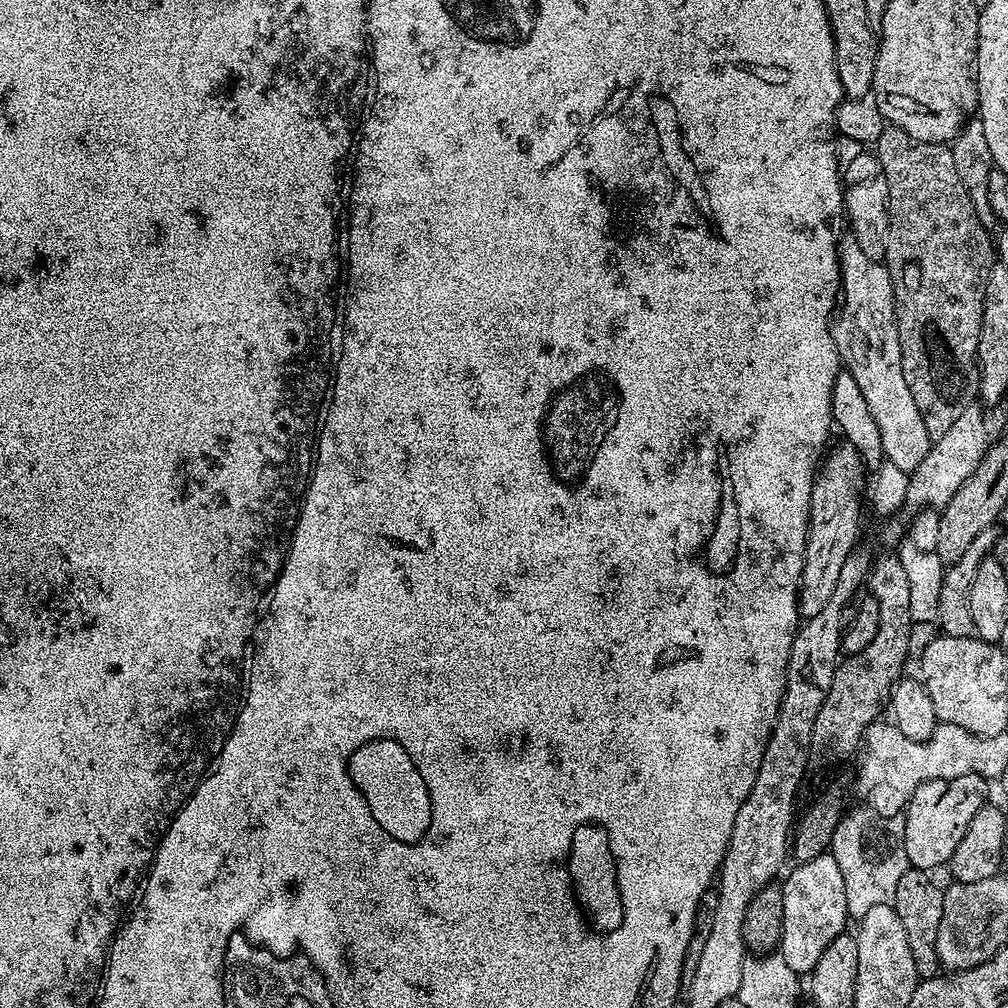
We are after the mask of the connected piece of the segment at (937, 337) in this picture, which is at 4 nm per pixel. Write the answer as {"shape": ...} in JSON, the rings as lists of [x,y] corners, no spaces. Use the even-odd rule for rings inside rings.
{"shape":[[[885,126],[876,142],[874,143],[874,155],[878,158],[878,162],[882,162],[882,174],[886,178],[886,186],[888,187],[888,241],[884,247],[883,259],[886,261],[888,274],[892,278],[892,297],[896,303],[896,325],[898,326],[898,342],[902,346],[902,374],[906,374],[906,386],[910,386],[910,394],[914,398],[914,403],[918,406],[918,414],[922,414],[922,422],[926,422],[926,430],[933,438],[946,434],[946,430],[950,430],[950,426],[954,426],[954,422],[958,422],[958,418],[962,418],[962,414],[967,408],[973,407],[974,401],[977,399],[980,391],[980,366],[976,355],[978,354],[978,338],[980,337],[980,327],[982,326],[982,302],[986,294],[986,278],[990,278],[990,270],[994,263],[994,240],[990,236],[989,229],[984,228],[980,221],[980,215],[976,212],[976,205],[972,203],[972,198],[968,196],[967,190],[958,178],[957,169],[954,166],[952,149],[948,144],[931,144],[930,142],[922,142],[918,138],[914,138],[910,134],[906,134],[900,128],[895,126]]]}

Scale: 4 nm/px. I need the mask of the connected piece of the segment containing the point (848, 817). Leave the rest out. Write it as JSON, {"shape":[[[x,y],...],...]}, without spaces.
{"shape":[[[864,804],[864,807],[854,811],[851,809],[842,816],[835,830],[830,855],[838,862],[838,868],[842,873],[846,887],[847,910],[851,919],[860,919],[871,907],[893,905],[896,901],[898,881],[910,865],[906,858],[903,827],[891,826],[891,824],[893,823],[887,817],[878,814],[872,807]]]}

